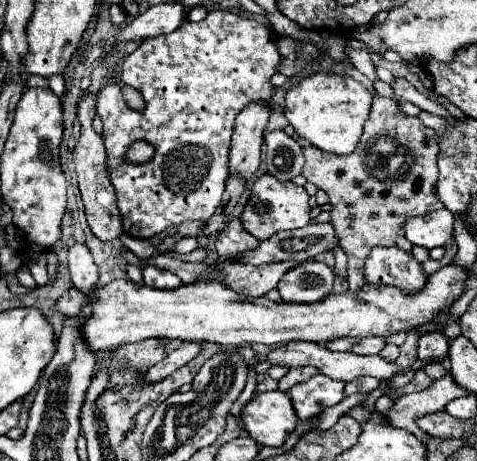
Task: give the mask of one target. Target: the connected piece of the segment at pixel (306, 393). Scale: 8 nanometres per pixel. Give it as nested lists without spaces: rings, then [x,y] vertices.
[[[317,374],[307,382],[291,388],[291,402],[301,422],[315,418],[323,410],[339,404],[345,398],[345,384],[341,380]]]

